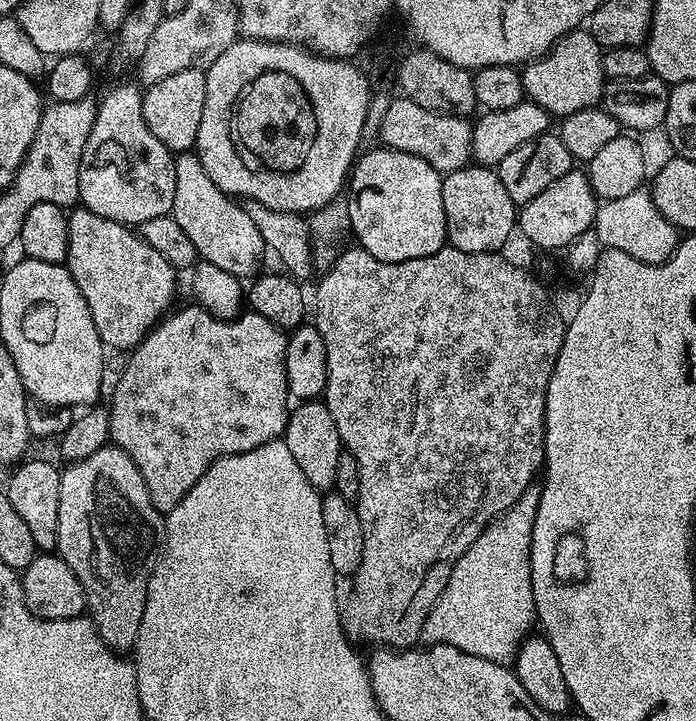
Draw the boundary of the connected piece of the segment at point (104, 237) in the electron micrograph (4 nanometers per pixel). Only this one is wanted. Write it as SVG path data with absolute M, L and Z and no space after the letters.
M83 206L68 212L66 267L78 290L82 290L86 306L90 306L105 349L135 348L173 307L177 269L172 268L154 246L141 240L131 227L100 217Z

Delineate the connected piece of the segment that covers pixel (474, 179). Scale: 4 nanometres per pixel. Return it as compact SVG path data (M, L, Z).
M469 166L444 176L442 206L446 210L447 243L463 252L494 252L512 236L518 224L518 206L506 194L499 171L488 166Z

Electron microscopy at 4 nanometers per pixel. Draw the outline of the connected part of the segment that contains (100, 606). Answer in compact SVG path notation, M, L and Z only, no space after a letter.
M105 446L94 450L90 458L68 464L60 474L58 490L58 542L55 551L82 582L84 602L96 632L107 648L117 654L135 649L142 610L146 610L146 590L152 566L164 543L165 517L152 504L150 490L126 450Z

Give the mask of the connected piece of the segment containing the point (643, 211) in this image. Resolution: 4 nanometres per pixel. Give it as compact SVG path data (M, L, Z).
M641 186L634 194L625 194L623 198L605 200L597 207L594 233L604 248L622 250L630 258L647 264L664 264L674 254L678 243L678 230L654 206L651 191Z

